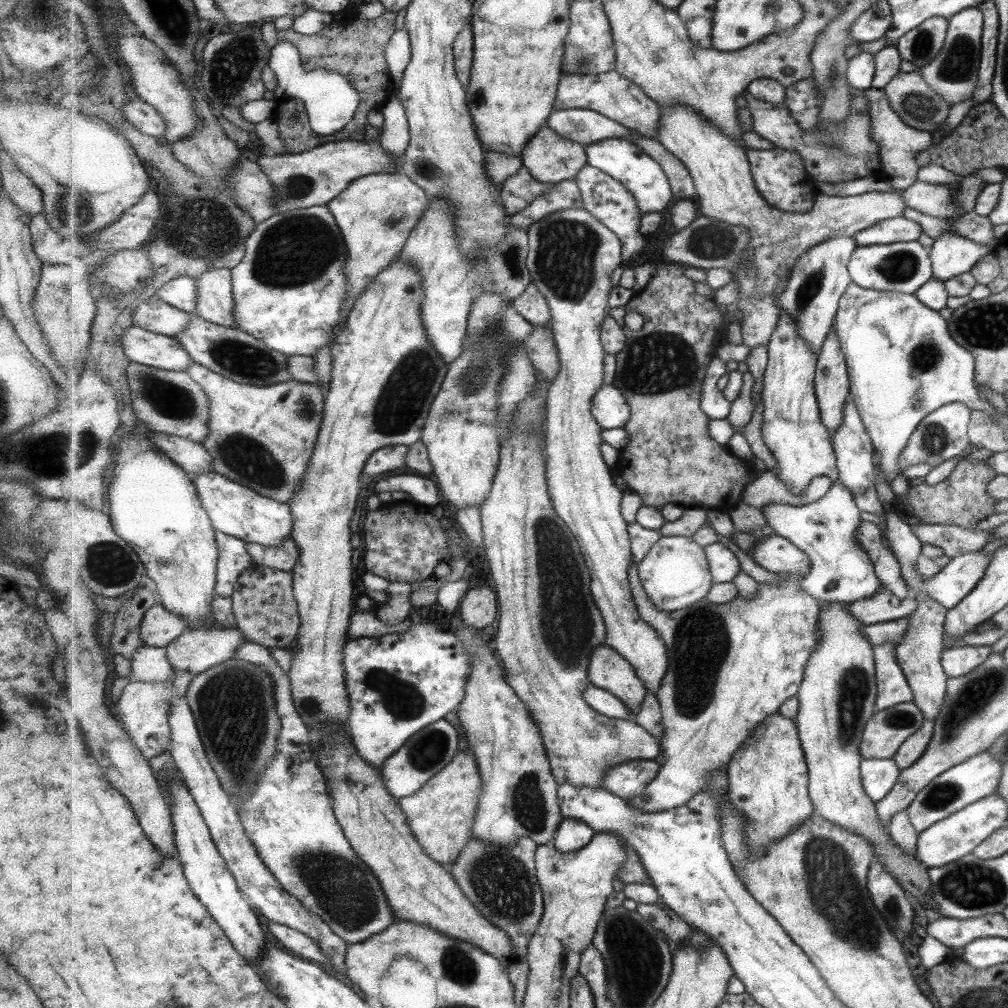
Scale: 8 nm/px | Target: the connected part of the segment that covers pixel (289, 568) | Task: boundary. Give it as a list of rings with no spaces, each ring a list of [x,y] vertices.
[[[293,538],[285,541],[279,547],[265,547],[257,543],[249,543],[247,550],[249,550],[251,558],[259,565],[291,573],[295,571],[301,557],[299,544]]]

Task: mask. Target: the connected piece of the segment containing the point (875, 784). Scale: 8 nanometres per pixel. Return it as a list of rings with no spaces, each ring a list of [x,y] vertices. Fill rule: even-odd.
[[[891,758],[885,759],[864,759],[862,762],[862,781],[871,797],[876,803],[893,788],[898,780],[899,769]]]

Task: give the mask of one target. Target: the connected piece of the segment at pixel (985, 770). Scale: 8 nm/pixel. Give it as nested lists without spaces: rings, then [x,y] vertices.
[[[985,751],[952,766],[945,773],[939,773],[918,792],[918,796],[906,808],[909,824],[920,833],[922,830],[931,828],[935,822],[942,821],[951,813],[992,795],[998,790],[1002,770],[1004,770],[1002,762]]]

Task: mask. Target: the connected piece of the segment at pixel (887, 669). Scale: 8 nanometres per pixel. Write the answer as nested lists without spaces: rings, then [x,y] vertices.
[[[888,642],[872,647],[877,696],[874,710],[885,710],[899,703],[912,702],[913,692],[906,682],[901,667],[894,659],[895,644]]]

